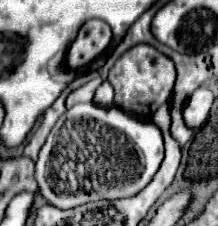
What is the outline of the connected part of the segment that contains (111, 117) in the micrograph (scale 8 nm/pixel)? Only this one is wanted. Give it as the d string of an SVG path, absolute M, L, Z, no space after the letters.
M80 103L68 109L50 131L36 161L36 181L40 187L40 195L48 203L60 209L70 209L90 201L100 201L100 199L112 201L136 195L152 181L162 159L164 159L162 131L152 121L140 121L118 107L104 109L94 103Z

